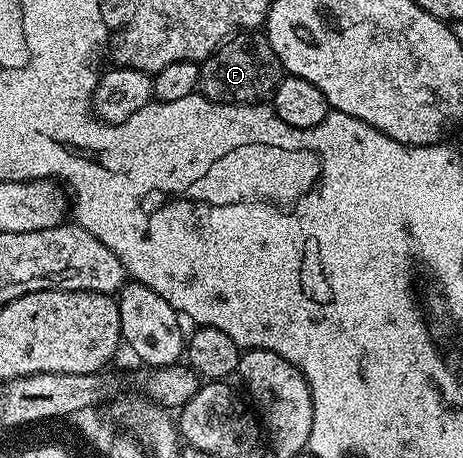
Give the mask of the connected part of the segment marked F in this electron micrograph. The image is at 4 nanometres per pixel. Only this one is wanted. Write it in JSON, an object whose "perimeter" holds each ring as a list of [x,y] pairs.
{"perimeter":[[[261,31],[234,33],[211,56],[200,62],[200,66],[199,91],[218,105],[256,105],[268,102],[283,76],[281,61],[275,55],[269,38]]]}

